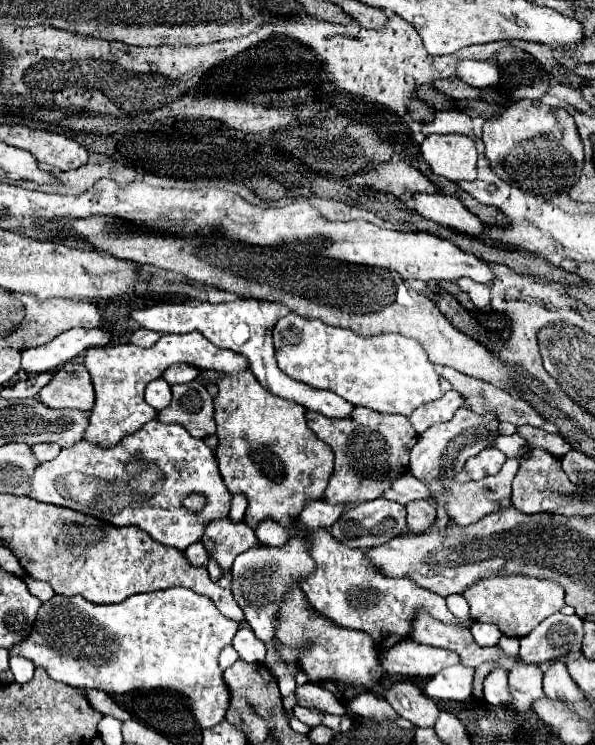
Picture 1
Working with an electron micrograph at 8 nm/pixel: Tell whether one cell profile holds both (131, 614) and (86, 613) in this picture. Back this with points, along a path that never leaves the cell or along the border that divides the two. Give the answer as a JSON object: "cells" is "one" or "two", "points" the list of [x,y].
{"cells":"one","points":[[108,618]]}

